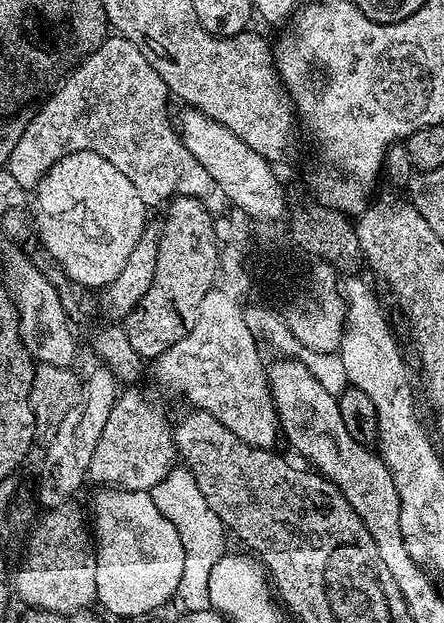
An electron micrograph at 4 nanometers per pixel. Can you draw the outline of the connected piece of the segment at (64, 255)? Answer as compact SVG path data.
M79 151L63 158L58 165L47 171L44 179L37 184L31 197L31 221L41 232L41 241L45 249L54 257L56 268L62 269L69 279L86 290L104 290L115 279L119 279L119 271L127 267L131 259L131 251L135 251L135 243L143 235L147 224L147 207L143 203L141 193L135 191L135 183L123 175L103 155L95 155L91 151Z

